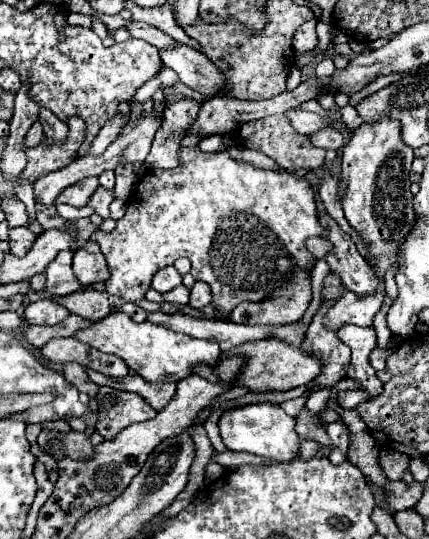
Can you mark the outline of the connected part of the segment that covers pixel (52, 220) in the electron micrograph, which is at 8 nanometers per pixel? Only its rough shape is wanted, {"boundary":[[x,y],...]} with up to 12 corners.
{"boundary":[[37,204],[37,222],[45,230],[61,226],[66,220],[57,216],[53,206]]}

